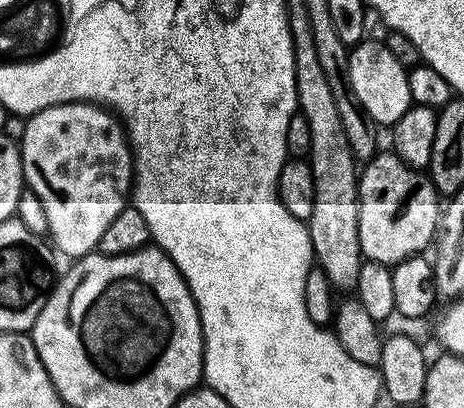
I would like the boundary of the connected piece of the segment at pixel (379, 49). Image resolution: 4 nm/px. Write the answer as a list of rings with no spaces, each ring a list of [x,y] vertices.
[[[365,40],[349,49],[346,81],[351,97],[358,103],[360,109],[373,123],[379,124],[381,122],[385,128],[395,126],[400,117],[414,104],[410,96],[408,70],[402,64],[398,64],[398,60],[394,60],[394,52],[390,52],[390,48],[383,41],[371,42],[371,40]]]

